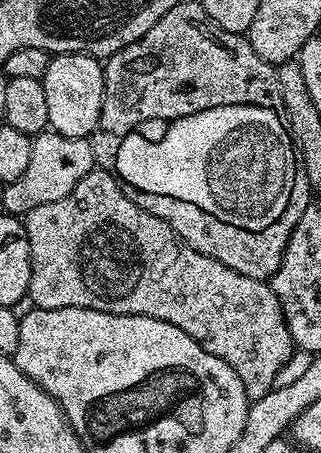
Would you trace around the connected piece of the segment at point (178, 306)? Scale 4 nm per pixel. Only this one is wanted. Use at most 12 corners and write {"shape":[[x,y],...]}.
{"shape":[[93,168],[23,215],[27,297],[182,328],[242,380],[294,347],[278,296]]}

